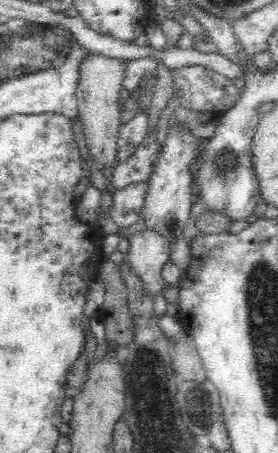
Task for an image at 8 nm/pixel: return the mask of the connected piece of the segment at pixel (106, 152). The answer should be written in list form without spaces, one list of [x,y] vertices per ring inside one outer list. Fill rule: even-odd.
[[[91,53],[81,62],[81,68],[79,68],[79,84],[76,90],[77,118],[83,123],[83,134],[90,156],[101,172],[105,166],[107,168],[117,166],[117,139],[122,126],[120,117],[122,111],[119,109],[119,104],[121,102],[120,92],[124,88],[125,70],[126,65],[122,60]]]

